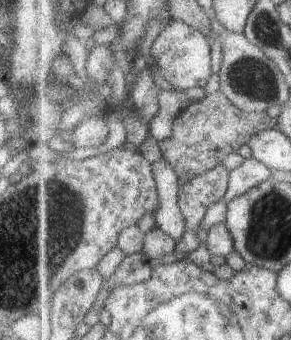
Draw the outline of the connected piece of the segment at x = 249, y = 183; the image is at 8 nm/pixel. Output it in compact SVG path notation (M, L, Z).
M255 156L246 159L239 168L231 171L231 186L226 196L228 203L250 192L252 188L260 186L272 178L272 169L260 162Z

